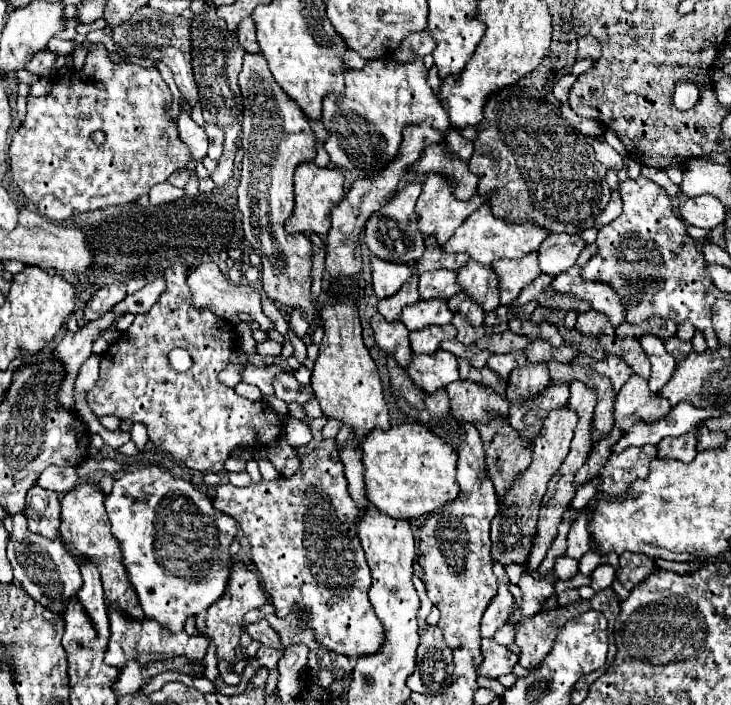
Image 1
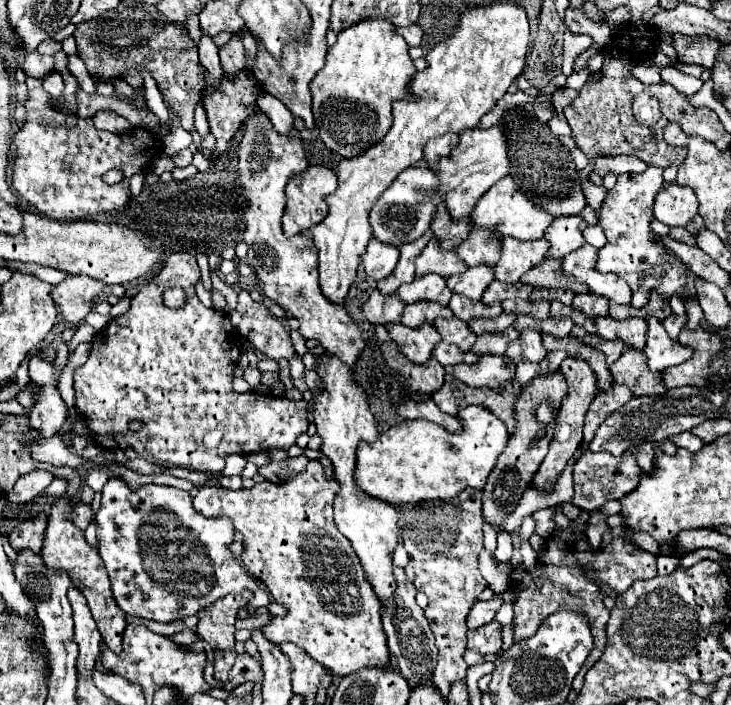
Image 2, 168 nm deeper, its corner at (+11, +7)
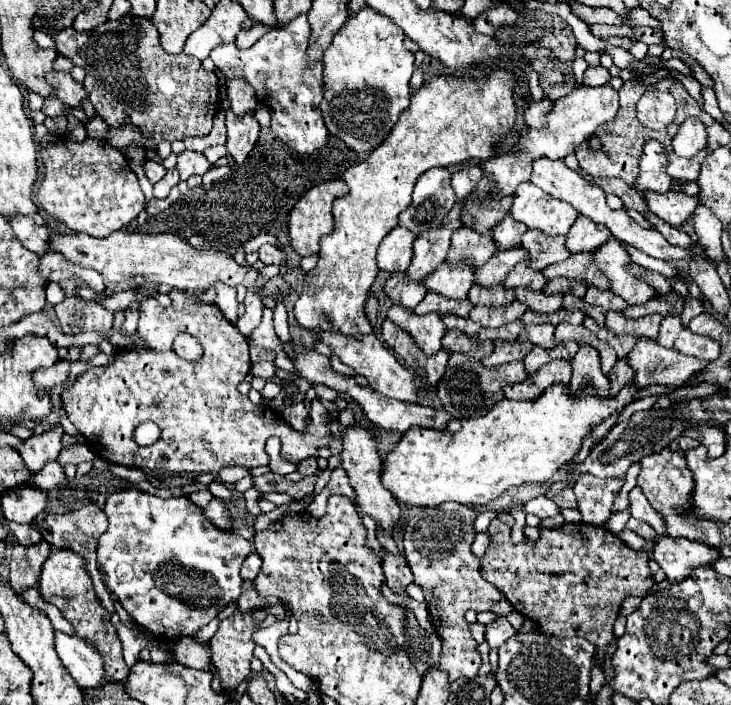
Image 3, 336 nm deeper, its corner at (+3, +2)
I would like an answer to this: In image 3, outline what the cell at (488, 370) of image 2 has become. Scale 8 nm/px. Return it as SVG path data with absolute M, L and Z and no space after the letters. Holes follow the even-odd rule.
M524 342L496 344L494 352L490 356L486 356L482 360L482 364L484 364L484 368L492 368L492 366L502 366L502 364L510 364L516 360L524 360L530 350L532 350L532 344L524 344Z

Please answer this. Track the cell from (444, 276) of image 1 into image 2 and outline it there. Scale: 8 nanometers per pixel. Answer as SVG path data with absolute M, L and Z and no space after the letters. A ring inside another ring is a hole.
M432 239L426 249L420 253L420 257L416 259L416 275L424 275L424 273L440 273L444 277L452 277L460 271L464 271L466 265L464 261L456 255L456 251L444 251L440 249L438 239Z

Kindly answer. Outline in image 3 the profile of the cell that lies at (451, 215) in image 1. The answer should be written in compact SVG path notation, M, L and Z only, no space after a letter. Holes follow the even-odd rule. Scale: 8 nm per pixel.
M608 84L604 86L582 86L574 92L570 92L568 96L556 100L556 106L552 110L546 112L546 124L542 128L530 128L526 126L526 132L520 134L518 138L518 148L516 150L508 150L500 156L488 158L482 162L482 170L486 176L490 176L494 180L494 192L492 192L492 200L500 200L504 196L510 196L518 184L528 182L530 180L530 172L532 172L532 162L546 156L546 158L564 158L566 154L574 152L574 146L584 142L588 136L594 134L594 130L606 122L612 120L618 112L618 92L612 90Z

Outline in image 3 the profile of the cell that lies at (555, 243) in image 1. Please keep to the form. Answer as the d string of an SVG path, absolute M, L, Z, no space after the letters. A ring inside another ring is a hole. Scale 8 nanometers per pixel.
M578 216L570 232L566 234L566 248L570 250L570 254L594 252L608 238L610 238L610 232L606 226L596 224L594 220L588 220L586 216Z

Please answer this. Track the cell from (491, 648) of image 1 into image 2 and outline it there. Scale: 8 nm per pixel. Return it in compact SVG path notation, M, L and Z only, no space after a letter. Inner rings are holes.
M492 619L488 625L478 627L474 631L468 631L468 649L474 649L482 655L486 653L496 653L502 649L502 625Z

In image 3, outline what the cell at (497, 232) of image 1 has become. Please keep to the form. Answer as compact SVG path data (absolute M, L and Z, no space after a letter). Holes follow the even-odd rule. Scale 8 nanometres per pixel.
M524 182L514 190L508 214L528 228L540 230L544 236L566 234L578 216L570 204L548 196L548 192L540 190L532 182Z

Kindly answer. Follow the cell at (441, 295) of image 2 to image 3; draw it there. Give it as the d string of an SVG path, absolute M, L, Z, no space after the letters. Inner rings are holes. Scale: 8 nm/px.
M440 264L432 276L426 276L422 280L422 286L428 292L440 292L446 298L452 300L464 300L468 296L468 290L472 288L472 272L474 268L466 264L450 266L450 264Z

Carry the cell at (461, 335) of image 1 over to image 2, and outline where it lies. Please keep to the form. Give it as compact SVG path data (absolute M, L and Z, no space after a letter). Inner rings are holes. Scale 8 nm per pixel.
M452 295L448 307L454 311L456 317L460 317L462 321L470 321L472 318L494 318L502 313L500 302L495 302L489 306L481 301L472 301L464 295Z

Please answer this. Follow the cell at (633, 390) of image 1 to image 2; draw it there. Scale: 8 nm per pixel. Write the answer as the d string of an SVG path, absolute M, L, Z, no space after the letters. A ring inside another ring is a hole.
M626 349L616 363L610 365L612 377L616 383L630 387L634 395L660 395L666 391L662 381L662 371L652 371L646 367L646 355L642 351Z

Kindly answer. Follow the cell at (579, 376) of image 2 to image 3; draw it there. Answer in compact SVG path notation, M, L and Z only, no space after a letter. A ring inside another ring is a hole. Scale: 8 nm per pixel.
M580 346L578 354L572 360L572 392L582 388L594 388L600 396L608 396L610 382L600 372L600 358L592 346Z

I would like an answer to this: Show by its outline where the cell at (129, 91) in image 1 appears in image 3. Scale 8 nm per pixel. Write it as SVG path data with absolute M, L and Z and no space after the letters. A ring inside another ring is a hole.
M62 138L46 148L40 150L42 164L44 164L44 178L36 192L36 202L44 208L50 216L64 222L74 232L84 232L96 238L104 238L110 232L128 226L144 206L144 194L140 190L136 174L130 170L124 154L114 148L108 140L94 140L86 138L84 142L72 142L70 138Z

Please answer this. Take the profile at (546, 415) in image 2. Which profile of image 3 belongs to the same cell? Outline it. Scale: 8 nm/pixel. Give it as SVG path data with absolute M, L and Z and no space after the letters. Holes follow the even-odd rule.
M552 384L546 388L544 394L534 402L514 402L504 398L498 402L488 414L480 418L460 418L450 420L448 430L432 430L432 428L410 428L396 448L386 456L382 466L382 484L392 492L392 496L410 506L438 506L442 502L454 500L460 504L476 506L488 504L506 492L510 486L518 486L522 482L546 482L552 474L568 464L572 456L580 450L582 438L590 432L594 424L600 424L612 412L624 408L628 402L634 400L636 386L624 386L616 396L596 396L596 392L572 392L564 384Z

